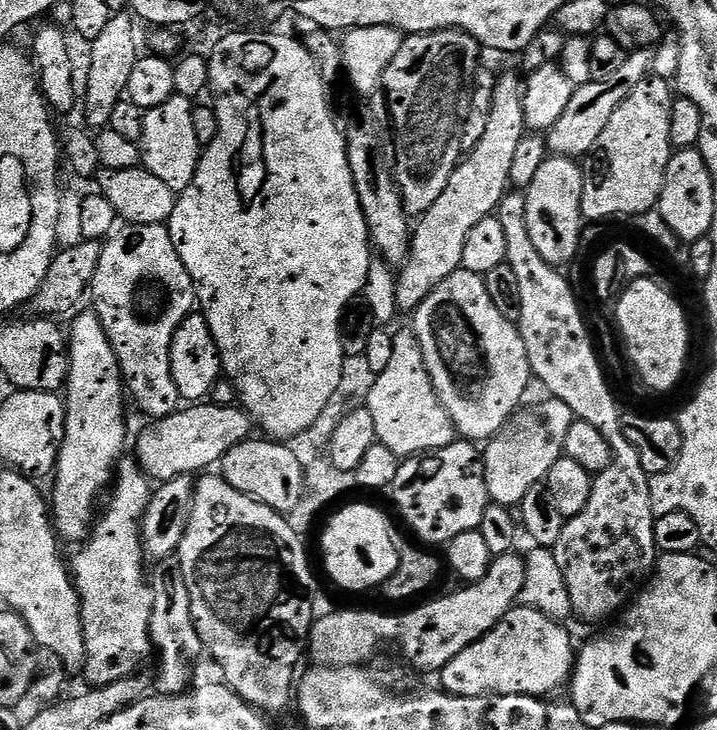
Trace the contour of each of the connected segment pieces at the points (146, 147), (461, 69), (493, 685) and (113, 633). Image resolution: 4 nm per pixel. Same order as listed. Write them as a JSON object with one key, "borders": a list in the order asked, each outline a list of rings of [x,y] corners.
{"borders":[[[[180,95],[171,96],[162,106],[154,106],[144,113],[142,138],[140,139],[142,167],[154,178],[166,182],[174,193],[182,193],[194,182],[194,174],[200,165],[202,146],[194,130],[194,104]]],[[[456,28],[450,30],[442,30],[441,32],[421,32],[419,34],[409,35],[402,42],[402,46],[398,50],[398,54],[394,54],[394,62],[390,62],[390,66],[386,66],[386,74],[380,83],[382,89],[382,97],[384,96],[384,112],[388,115],[388,140],[386,136],[386,152],[392,155],[390,159],[390,167],[392,176],[396,179],[396,186],[399,191],[404,209],[408,211],[409,217],[419,218],[424,215],[426,210],[430,210],[430,206],[434,206],[434,202],[438,202],[438,198],[442,194],[442,190],[446,190],[446,182],[450,182],[450,178],[454,174],[456,165],[462,159],[462,151],[465,147],[464,142],[464,121],[468,119],[468,110],[472,106],[472,94],[476,83],[476,73],[481,71],[480,52],[482,53],[482,45],[478,43],[474,37],[465,32],[460,32]]],[[[517,606],[511,608],[490,631],[480,640],[475,640],[462,654],[454,654],[450,662],[438,673],[439,683],[443,691],[454,696],[482,696],[497,698],[506,695],[530,695],[548,698],[551,692],[571,681],[578,655],[577,645],[572,645],[572,636],[564,629],[565,625],[558,620],[552,620],[533,608]]],[[[132,458],[121,459],[116,479],[110,489],[112,501],[103,509],[97,519],[91,536],[79,545],[77,554],[70,560],[70,572],[74,577],[76,593],[80,595],[80,616],[84,620],[84,641],[86,642],[86,662],[83,679],[89,680],[92,688],[110,686],[110,682],[125,680],[127,676],[137,675],[140,663],[149,659],[153,651],[150,616],[154,614],[154,589],[149,573],[144,573],[146,557],[140,526],[152,501],[154,484],[147,472]]]]}

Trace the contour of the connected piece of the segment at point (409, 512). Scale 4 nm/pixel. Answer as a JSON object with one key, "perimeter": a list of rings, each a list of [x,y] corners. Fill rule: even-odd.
{"perimeter":[[[460,438],[432,452],[407,457],[401,463],[390,495],[405,522],[425,540],[425,545],[444,546],[458,534],[466,534],[466,530],[479,529],[490,502],[481,457],[475,443]]]}

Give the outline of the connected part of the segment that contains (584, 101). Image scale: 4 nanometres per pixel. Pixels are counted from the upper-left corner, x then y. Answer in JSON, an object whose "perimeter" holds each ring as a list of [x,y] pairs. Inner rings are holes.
{"perimeter":[[[655,47],[636,48],[629,55],[626,66],[622,66],[622,70],[614,74],[614,78],[592,79],[589,84],[579,85],[570,98],[570,106],[566,106],[566,114],[562,114],[562,118],[558,118],[551,132],[547,133],[549,153],[573,158],[587,157],[595,148],[598,138],[602,138],[602,130],[606,130],[606,122],[610,122],[614,110],[618,110],[618,106],[622,106],[622,102],[626,102],[626,98],[630,98],[630,94],[638,90],[642,81],[653,75],[652,63],[655,53]]]}

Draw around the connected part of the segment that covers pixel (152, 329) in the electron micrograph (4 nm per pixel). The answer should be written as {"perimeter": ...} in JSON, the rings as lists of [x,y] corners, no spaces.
{"perimeter":[[[124,224],[115,234],[107,237],[104,249],[102,250],[102,258],[98,258],[98,270],[92,279],[92,287],[90,289],[90,300],[93,300],[94,311],[100,317],[102,326],[106,330],[106,334],[110,338],[110,346],[114,350],[114,354],[120,363],[120,374],[124,378],[124,387],[127,395],[132,396],[132,400],[145,412],[146,415],[152,416],[148,418],[159,418],[161,416],[169,416],[174,414],[181,407],[182,401],[178,394],[178,386],[174,384],[174,374],[170,368],[170,348],[172,339],[178,330],[178,326],[182,326],[185,318],[193,315],[194,309],[197,307],[196,287],[190,278],[190,274],[186,270],[186,266],[182,266],[182,258],[178,254],[178,250],[174,250],[174,242],[170,238],[167,227],[162,224],[151,224],[150,226],[142,226],[141,224]]]}

